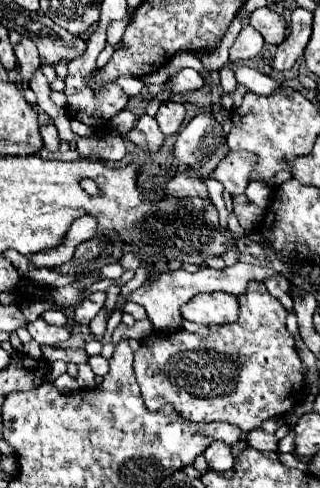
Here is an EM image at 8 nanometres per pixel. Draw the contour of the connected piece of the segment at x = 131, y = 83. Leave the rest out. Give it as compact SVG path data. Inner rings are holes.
M124 77L119 78L115 82L120 87L125 89L125 93L129 95L129 97L137 97L137 95L141 95L141 91L143 91L143 87L145 87L145 83L141 81L141 78L137 77Z

